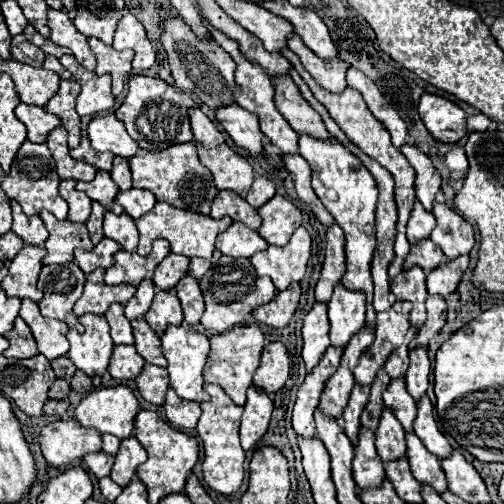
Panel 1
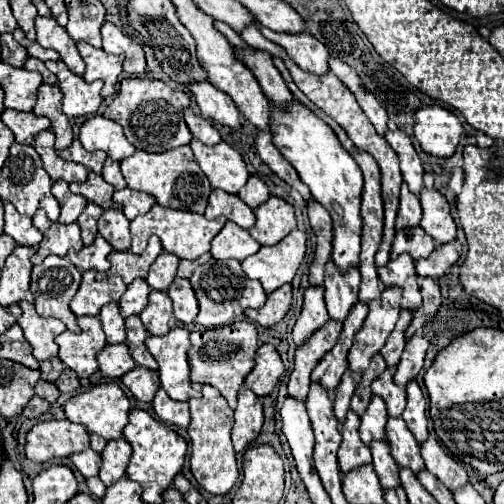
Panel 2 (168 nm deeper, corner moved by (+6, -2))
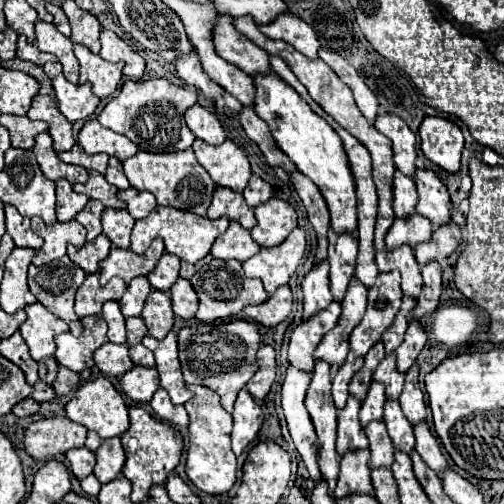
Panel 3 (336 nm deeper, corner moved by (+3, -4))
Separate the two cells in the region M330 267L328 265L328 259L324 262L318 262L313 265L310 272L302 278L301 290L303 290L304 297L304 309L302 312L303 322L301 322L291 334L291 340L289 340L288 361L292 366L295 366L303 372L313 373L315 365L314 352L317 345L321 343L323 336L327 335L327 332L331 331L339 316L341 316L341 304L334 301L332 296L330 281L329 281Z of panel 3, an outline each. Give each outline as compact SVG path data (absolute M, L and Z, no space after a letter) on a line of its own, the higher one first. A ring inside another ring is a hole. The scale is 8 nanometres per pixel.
M328 259L313 265L310 272L302 278L301 290L303 290L304 309L303 319L322 312L327 306L333 303L330 281L330 267Z
M333 301L322 312L302 320L291 334L289 340L288 361L303 372L313 373L315 365L314 352L321 343L323 336L331 331L339 316L341 316L340 302Z

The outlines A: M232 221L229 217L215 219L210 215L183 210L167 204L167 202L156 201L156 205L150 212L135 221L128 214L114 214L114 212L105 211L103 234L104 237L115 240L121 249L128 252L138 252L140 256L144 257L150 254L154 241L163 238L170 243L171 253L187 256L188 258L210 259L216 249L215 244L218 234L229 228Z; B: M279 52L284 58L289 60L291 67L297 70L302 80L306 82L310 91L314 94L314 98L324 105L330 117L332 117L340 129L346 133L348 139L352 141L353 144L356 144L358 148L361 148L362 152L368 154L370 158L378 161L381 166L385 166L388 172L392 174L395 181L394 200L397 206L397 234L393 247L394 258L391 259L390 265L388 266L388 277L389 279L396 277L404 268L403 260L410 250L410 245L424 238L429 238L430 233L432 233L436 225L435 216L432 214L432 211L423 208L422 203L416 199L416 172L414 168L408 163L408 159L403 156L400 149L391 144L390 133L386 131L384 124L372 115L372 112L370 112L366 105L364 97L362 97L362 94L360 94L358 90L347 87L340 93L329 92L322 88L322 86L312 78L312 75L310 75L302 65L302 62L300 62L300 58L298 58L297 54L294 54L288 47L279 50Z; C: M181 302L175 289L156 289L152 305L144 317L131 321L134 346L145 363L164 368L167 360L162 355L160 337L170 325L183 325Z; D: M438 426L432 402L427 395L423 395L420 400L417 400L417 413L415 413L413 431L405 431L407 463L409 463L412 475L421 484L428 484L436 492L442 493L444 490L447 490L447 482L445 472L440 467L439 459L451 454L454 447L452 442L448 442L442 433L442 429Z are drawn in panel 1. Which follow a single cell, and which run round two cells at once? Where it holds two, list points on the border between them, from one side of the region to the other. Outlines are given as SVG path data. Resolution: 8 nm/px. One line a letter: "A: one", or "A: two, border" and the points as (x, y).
A: two, border (135, 221), (138, 233), (138, 243), (135, 250)
B: two, border (416, 199), (410, 208), (405, 226), (405, 236), (410, 244)
C: two, border (142, 317), (149, 327), (159, 337)
D: two, border (413, 430), (417, 438), (438, 459)

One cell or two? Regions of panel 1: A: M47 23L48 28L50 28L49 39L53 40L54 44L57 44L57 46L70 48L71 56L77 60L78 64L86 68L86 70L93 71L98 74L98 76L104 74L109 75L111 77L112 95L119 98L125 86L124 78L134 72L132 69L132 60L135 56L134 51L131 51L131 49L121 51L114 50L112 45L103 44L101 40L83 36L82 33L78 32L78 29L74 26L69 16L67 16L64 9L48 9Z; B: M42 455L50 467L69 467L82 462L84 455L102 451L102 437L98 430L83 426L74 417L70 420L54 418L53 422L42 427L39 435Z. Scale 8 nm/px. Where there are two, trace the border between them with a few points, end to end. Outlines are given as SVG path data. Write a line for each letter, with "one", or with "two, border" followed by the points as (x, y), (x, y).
A: two, border (87, 37), (86, 43), (94, 54), (93, 71)
B: one

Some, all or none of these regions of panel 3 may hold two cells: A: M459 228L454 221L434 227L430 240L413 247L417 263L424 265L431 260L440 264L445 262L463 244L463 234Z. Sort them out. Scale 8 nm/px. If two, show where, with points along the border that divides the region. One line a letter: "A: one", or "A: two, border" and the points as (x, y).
A: one

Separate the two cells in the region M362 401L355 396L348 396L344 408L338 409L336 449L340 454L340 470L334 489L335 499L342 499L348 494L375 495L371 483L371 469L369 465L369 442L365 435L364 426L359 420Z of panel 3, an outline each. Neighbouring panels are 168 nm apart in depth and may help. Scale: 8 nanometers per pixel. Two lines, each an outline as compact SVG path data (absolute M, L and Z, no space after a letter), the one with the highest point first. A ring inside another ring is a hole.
M350 395L345 407L338 409L336 449L340 455L369 447L364 426L359 420L361 404L362 401Z
M368 448L340 455L340 470L334 489L335 499L342 499L348 494L375 495L369 458Z

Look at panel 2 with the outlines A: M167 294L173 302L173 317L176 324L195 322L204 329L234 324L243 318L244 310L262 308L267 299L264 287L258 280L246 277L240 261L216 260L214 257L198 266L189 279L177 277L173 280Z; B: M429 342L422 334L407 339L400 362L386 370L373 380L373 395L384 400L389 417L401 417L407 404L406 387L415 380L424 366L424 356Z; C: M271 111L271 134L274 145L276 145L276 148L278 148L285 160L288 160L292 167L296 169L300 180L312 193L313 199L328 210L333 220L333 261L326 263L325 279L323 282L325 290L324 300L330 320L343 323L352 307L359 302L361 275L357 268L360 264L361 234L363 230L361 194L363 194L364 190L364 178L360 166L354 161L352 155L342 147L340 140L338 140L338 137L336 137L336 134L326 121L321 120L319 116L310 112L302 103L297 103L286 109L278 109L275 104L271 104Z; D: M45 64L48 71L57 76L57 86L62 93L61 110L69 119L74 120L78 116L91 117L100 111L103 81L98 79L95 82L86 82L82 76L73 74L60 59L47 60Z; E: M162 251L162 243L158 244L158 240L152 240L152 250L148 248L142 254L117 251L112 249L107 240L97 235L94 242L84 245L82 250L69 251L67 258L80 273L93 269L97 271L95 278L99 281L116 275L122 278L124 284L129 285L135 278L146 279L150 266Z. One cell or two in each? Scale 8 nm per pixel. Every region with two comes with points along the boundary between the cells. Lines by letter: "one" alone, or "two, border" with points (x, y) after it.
A: two, border (189, 278), (198, 304), (195, 321)
B: two, border (395, 367), (392, 378), (404, 389)
C: two, border (333, 261), (333, 264), (341, 272), (353, 267), (356, 269)
D: one
E: two, border (112, 249), (107, 254), (109, 267), (105, 271), (97, 271)

